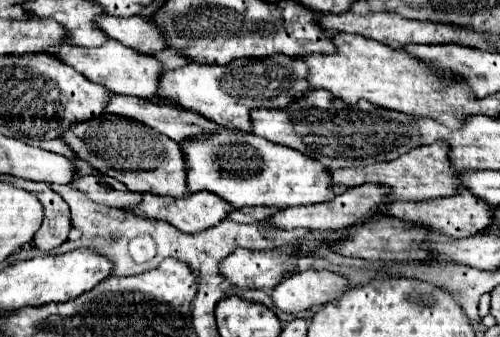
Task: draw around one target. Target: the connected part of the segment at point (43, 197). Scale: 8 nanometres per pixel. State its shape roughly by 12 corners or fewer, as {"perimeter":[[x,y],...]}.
{"perimeter":[[34,183],[46,209],[34,235],[38,249],[50,251],[68,239],[70,211],[50,185]]}

